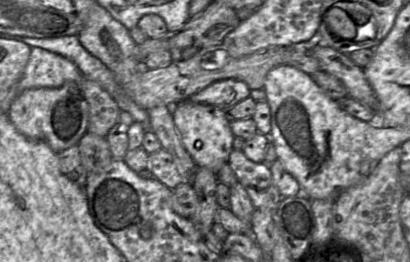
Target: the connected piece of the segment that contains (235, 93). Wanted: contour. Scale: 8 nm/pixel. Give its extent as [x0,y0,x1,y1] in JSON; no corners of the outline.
[189,79,251,111]

